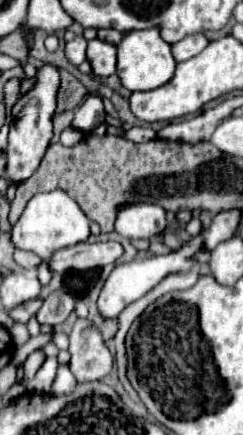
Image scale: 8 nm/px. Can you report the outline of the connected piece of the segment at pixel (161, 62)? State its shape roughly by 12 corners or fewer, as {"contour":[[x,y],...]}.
{"contour":[[158,29],[128,31],[116,75],[128,91],[168,83],[176,61]]}

